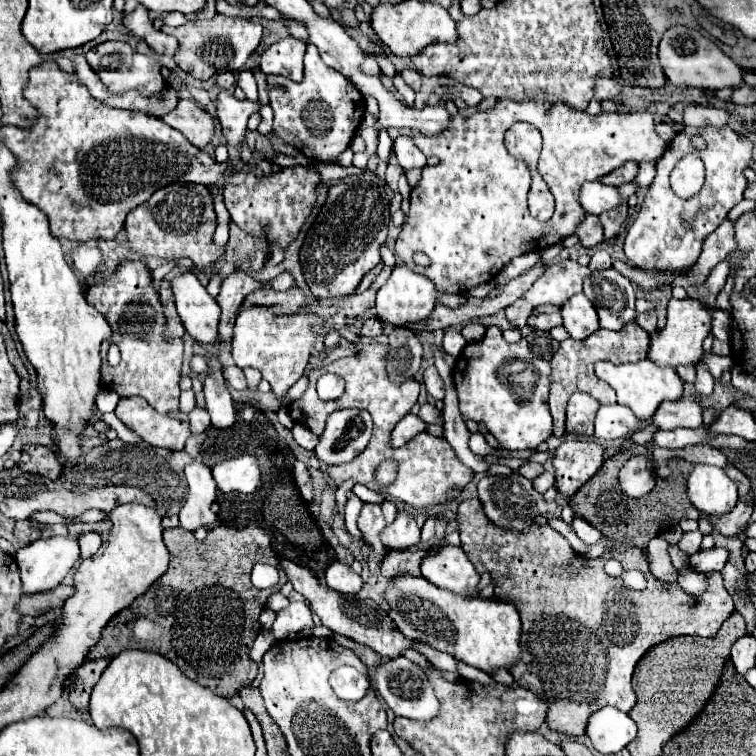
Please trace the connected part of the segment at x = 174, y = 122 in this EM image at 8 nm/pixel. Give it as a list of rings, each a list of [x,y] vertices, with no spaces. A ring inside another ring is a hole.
[[[180,99],[178,107],[162,117],[164,123],[182,131],[182,135],[198,149],[204,149],[214,135],[216,119],[202,111],[194,101]]]

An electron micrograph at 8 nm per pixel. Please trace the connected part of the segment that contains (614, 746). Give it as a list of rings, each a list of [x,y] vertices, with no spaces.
[[[602,707],[590,715],[586,735],[598,753],[612,755],[636,737],[636,723],[620,709]]]

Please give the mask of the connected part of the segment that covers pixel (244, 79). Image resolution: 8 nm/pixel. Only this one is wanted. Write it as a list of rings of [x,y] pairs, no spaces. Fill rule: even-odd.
[[[240,71],[238,87],[244,91],[248,101],[258,101],[258,89],[256,89],[256,81],[254,81],[252,71]]]

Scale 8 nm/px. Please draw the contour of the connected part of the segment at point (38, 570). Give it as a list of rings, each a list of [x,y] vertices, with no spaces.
[[[54,535],[48,539],[36,539],[34,543],[22,547],[16,551],[16,563],[22,573],[22,591],[24,593],[40,593],[40,591],[50,591],[56,585],[62,583],[66,573],[74,567],[74,563],[80,559],[80,545],[78,545],[80,535]]]

